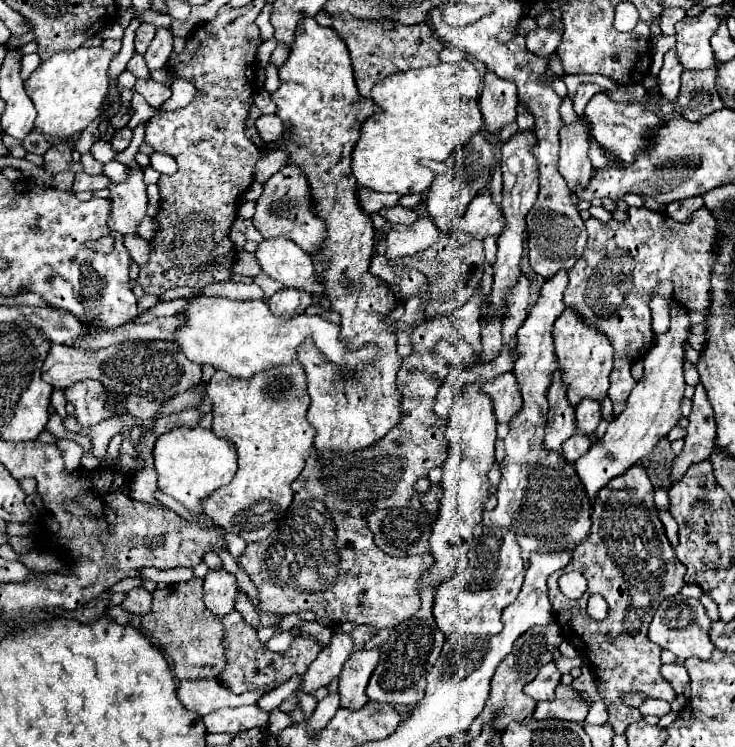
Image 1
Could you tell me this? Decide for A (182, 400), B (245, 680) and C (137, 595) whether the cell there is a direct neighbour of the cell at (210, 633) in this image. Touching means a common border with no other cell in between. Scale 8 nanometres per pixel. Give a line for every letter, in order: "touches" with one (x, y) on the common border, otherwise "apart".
A: apart
B: touches (223, 647)
C: touches (151, 607)

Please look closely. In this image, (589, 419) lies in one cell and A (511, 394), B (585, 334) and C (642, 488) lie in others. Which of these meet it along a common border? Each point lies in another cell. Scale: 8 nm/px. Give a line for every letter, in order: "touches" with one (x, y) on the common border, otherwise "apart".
A: apart
B: touches (588, 398)
C: apart

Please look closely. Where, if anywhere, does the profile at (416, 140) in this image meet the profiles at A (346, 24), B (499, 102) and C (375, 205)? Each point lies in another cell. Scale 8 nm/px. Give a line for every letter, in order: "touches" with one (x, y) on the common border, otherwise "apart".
A: touches (400, 72)
B: touches (478, 104)
C: touches (379, 192)

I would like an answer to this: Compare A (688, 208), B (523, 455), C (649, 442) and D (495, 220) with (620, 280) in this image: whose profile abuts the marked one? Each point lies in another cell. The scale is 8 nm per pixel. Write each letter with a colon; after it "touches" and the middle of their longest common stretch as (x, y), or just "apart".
A: touches (683, 221)
B: touches (565, 290)
C: touches (626, 401)
D: apart

